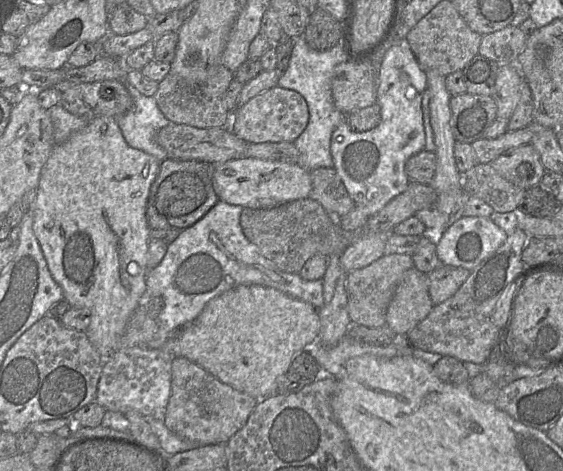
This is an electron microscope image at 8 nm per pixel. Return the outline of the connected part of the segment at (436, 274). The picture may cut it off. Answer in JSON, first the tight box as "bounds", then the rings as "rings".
{"bounds":[426,264,470,305],"rings":[[[440,264],[433,272],[426,274],[433,305],[438,305],[453,296],[467,280],[470,271],[462,267]]]}

